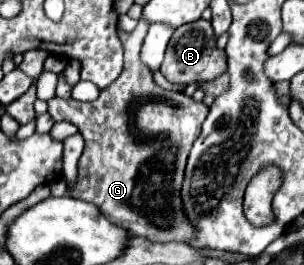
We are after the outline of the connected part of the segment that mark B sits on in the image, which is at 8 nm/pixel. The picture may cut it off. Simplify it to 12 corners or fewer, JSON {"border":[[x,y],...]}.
{"border":[[210,21],[176,29],[162,75],[202,85],[226,73]]}

